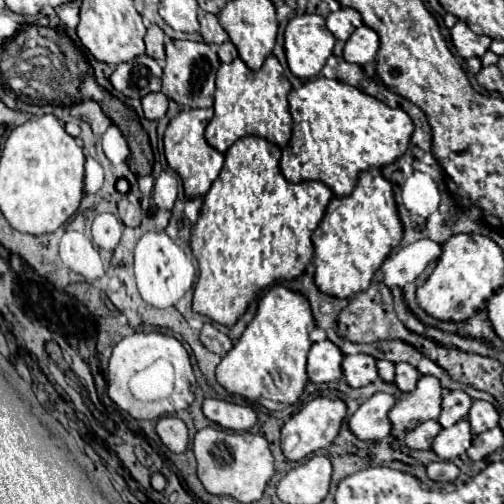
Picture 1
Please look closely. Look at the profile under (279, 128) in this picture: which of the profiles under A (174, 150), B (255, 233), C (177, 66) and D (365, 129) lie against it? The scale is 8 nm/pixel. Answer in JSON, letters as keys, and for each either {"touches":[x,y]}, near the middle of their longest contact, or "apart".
{"A":{"touches":[205,137]},"B":{"touches":[254,135]},"C":{"touches":[214,85]},"D":{"touches":[291,118]}}

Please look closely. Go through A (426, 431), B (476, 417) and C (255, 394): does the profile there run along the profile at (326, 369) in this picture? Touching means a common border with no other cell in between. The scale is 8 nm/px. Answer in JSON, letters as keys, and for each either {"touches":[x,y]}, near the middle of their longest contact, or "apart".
{"A":"apart","B":"apart","C":{"touches":[306,363]}}

